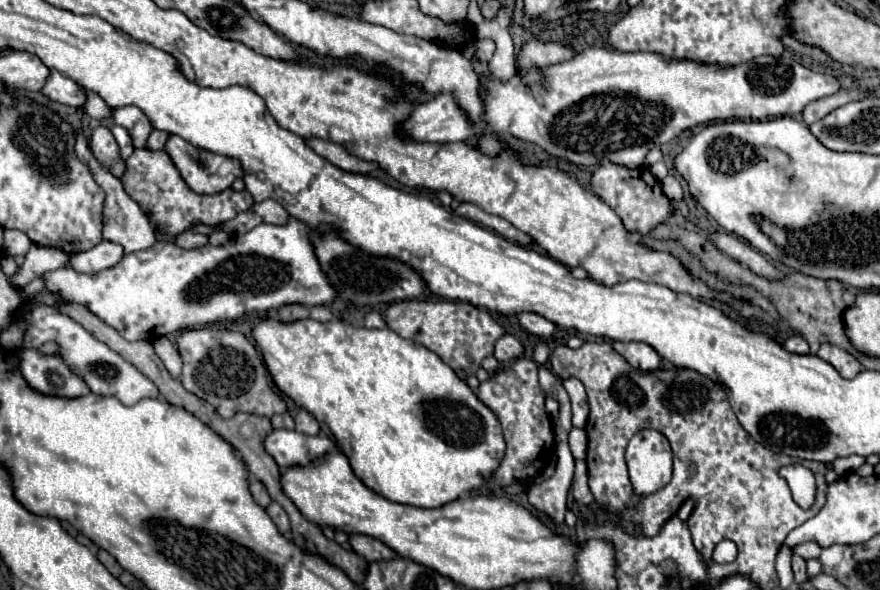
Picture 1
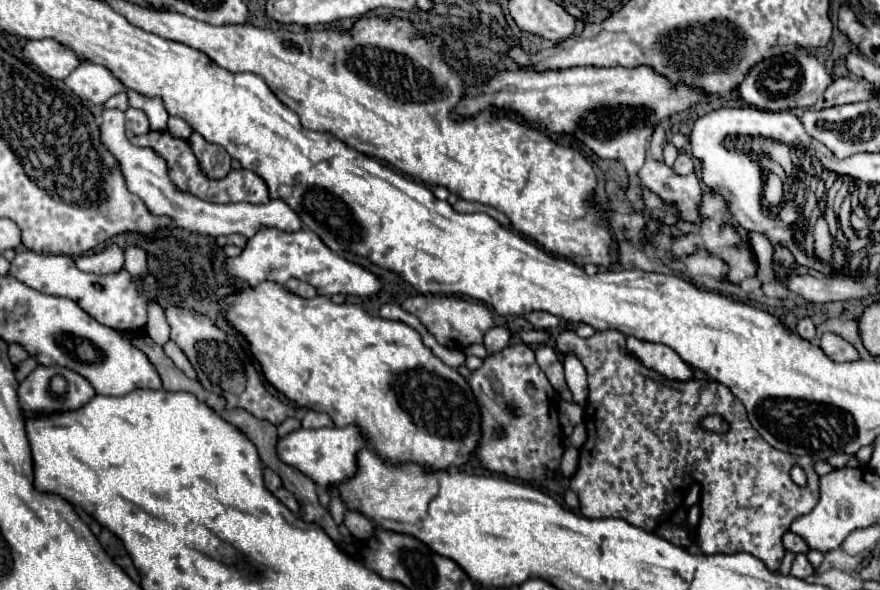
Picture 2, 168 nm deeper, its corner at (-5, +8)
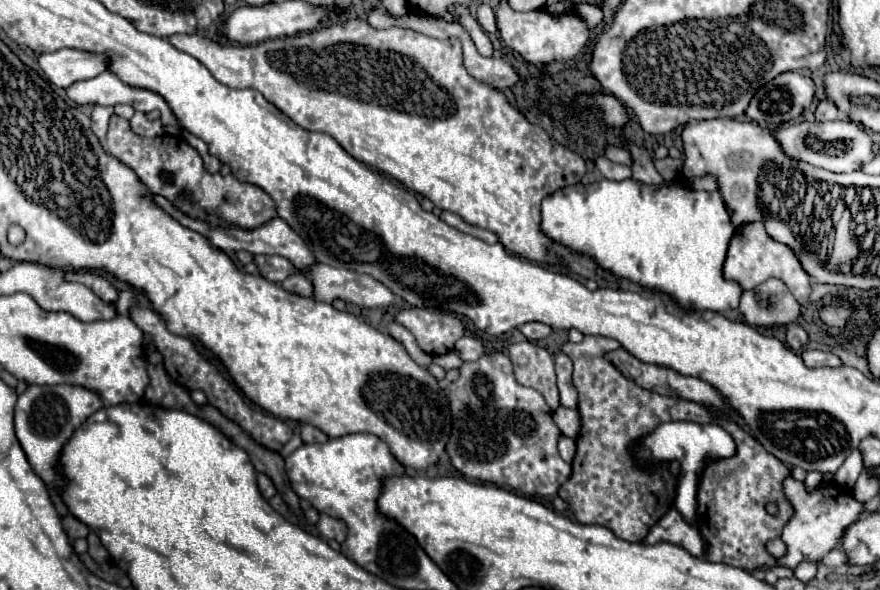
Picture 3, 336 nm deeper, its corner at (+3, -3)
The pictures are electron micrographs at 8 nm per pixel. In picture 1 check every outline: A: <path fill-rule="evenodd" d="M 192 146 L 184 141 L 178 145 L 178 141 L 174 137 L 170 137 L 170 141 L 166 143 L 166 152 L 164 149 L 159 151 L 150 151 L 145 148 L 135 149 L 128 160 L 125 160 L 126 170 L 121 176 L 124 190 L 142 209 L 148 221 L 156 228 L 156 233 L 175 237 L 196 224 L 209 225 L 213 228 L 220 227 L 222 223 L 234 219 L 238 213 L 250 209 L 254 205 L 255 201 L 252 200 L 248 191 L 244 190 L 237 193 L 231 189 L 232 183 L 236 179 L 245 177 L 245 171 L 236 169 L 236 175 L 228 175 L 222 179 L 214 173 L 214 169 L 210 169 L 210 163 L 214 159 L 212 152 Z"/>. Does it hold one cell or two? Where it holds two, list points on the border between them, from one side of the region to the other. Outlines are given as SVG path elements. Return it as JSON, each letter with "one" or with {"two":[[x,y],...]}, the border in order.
{"A":{"two":[[166,152],[181,178],[194,191],[214,193],[230,188]]}}

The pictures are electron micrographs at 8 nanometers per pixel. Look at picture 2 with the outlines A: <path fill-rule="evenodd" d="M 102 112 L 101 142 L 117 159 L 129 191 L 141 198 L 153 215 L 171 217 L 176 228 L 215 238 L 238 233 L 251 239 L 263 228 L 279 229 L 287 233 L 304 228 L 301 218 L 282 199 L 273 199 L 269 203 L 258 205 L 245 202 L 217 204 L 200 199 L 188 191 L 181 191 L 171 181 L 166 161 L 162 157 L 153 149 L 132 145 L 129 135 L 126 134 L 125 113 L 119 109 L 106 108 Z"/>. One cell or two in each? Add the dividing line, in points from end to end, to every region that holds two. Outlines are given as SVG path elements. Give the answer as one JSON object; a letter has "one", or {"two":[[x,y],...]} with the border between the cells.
{"A":"one"}

